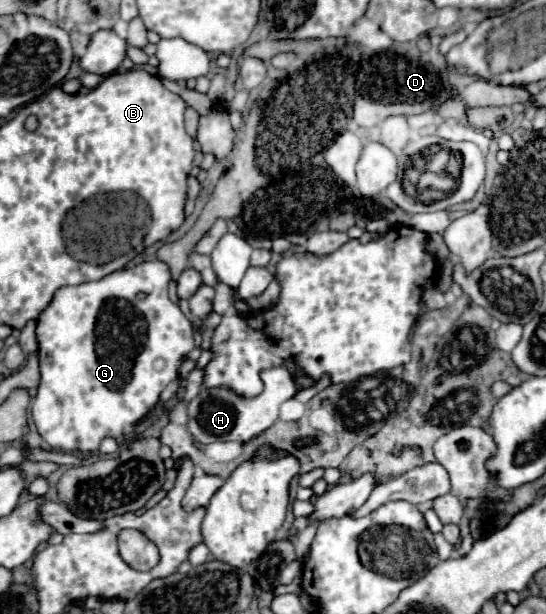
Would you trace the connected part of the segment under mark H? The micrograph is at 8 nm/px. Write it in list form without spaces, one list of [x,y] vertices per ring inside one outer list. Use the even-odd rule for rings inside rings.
[[[282,365],[262,371],[260,377],[264,381],[264,391],[254,399],[238,397],[236,393],[232,393],[228,389],[204,389],[204,391],[200,391],[188,403],[188,431],[192,433],[192,437],[202,445],[208,445],[214,441],[246,443],[246,441],[258,437],[268,427],[272,427],[274,421],[278,419],[280,405],[284,401],[288,401],[290,397],[294,397],[296,383],[294,383],[292,373]]]

